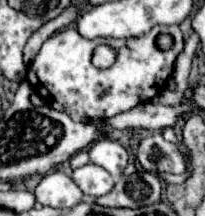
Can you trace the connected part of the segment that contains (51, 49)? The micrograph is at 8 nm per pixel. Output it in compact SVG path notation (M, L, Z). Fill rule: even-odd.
M154 26L148 34L130 38L130 40L116 40L116 38L96 38L86 40L78 34L76 28L64 28L62 32L52 34L32 60L28 68L28 84L32 90L54 110L66 112L76 122L90 122L98 118L110 118L120 112L132 110L144 102L154 100L162 90L166 90L172 74L174 62L184 48L184 36L180 26ZM168 32L174 38L174 46L168 52L156 48L154 40L158 34ZM98 44L110 44L116 48L116 62L106 70L98 70L92 66L92 50ZM100 94L104 94L100 98Z

